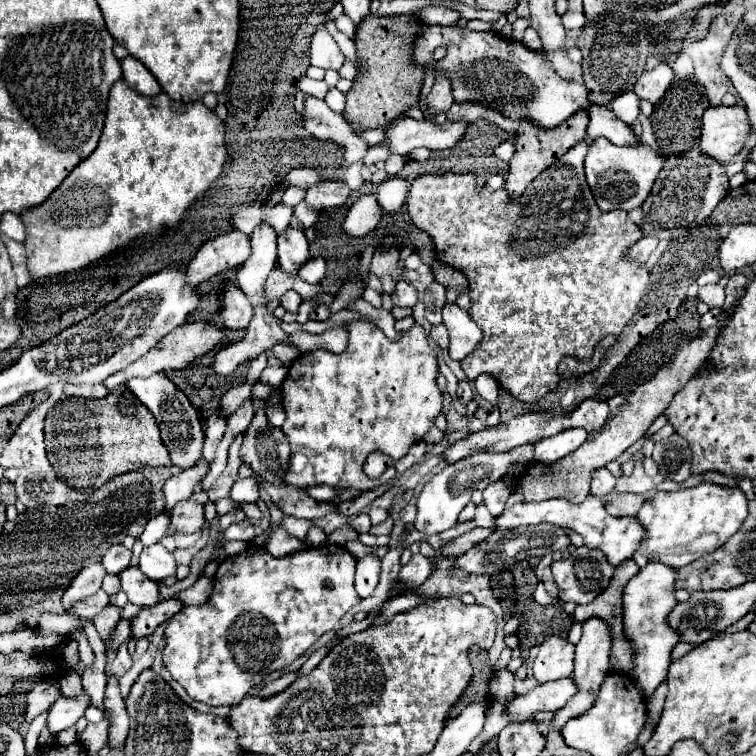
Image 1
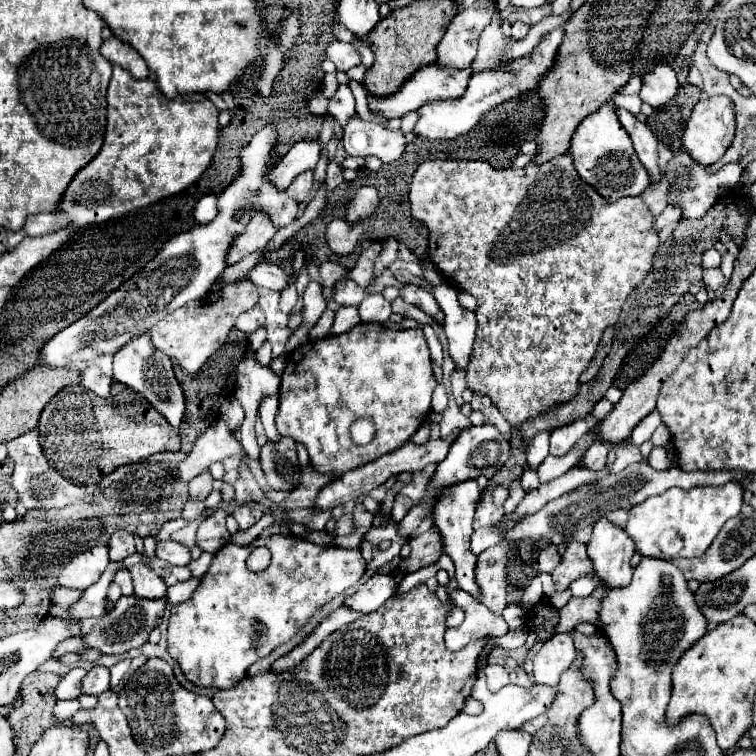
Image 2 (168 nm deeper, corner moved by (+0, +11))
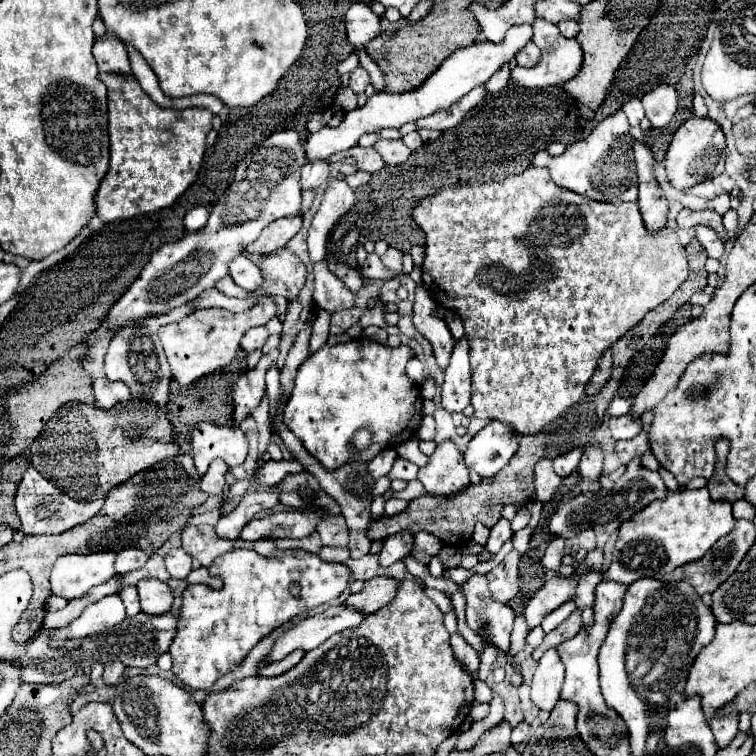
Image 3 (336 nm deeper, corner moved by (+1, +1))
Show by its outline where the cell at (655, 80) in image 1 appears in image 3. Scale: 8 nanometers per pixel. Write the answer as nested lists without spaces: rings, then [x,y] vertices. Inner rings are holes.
[[[658,85],[642,97],[642,105],[652,127],[666,127],[678,109],[678,93],[670,85]]]

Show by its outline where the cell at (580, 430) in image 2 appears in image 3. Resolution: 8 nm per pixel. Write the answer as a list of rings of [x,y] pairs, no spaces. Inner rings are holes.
[[[576,447],[568,453],[562,453],[554,459],[554,471],[560,475],[560,477],[568,477],[570,473],[576,471],[576,465],[580,463],[580,457],[582,457],[582,449]]]

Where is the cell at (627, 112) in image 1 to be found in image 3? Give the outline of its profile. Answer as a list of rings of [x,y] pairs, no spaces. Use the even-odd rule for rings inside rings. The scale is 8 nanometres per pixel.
[[[630,99],[630,101],[622,107],[622,111],[626,113],[630,125],[640,125],[640,121],[642,121],[642,117],[644,117],[644,109],[642,109],[640,99]]]

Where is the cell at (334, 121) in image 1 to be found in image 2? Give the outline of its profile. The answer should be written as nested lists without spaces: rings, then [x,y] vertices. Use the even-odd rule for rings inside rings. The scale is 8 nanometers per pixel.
[[[355,115],[345,127],[343,145],[349,155],[375,155],[383,163],[393,163],[405,151],[407,139],[403,131],[387,129],[377,123],[363,121],[359,115]]]

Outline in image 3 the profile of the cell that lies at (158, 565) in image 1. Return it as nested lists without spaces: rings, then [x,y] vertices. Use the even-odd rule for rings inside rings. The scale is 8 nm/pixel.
[[[172,549],[166,555],[166,569],[174,579],[186,579],[192,571],[192,557],[184,549]]]

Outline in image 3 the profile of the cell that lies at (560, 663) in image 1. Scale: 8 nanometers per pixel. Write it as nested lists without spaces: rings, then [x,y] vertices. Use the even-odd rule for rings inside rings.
[[[548,649],[538,661],[536,673],[532,677],[532,701],[542,711],[552,711],[554,703],[560,699],[560,689],[564,681],[564,663],[558,655],[558,649]],[[552,663],[552,671],[550,671]]]

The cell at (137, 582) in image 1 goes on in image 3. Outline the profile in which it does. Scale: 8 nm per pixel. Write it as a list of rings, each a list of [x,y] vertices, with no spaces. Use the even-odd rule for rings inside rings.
[[[140,579],[136,589],[140,595],[140,605],[142,605],[144,613],[162,615],[162,613],[170,611],[172,591],[166,583],[162,583],[158,579]]]

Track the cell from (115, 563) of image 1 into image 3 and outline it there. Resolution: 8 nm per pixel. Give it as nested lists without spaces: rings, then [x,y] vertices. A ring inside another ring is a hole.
[[[130,547],[130,549],[124,549],[124,551],[118,553],[114,565],[116,565],[116,571],[118,573],[128,573],[128,571],[134,571],[134,569],[144,567],[146,561],[148,561],[148,555],[142,549]]]

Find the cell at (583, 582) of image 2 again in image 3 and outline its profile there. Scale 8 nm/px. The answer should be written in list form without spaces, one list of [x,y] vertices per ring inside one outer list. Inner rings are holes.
[[[708,489],[672,491],[664,501],[654,501],[644,507],[634,519],[620,525],[620,537],[614,547],[614,559],[608,571],[602,573],[604,581],[618,581],[632,585],[642,577],[654,573],[670,573],[676,567],[702,559],[702,555],[736,525],[730,501],[714,501]]]

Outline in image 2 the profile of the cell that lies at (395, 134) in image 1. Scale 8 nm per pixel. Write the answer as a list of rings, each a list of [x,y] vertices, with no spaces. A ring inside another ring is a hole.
[[[557,27],[551,33],[547,33],[529,55],[523,55],[523,57],[519,57],[519,59],[515,59],[509,65],[499,67],[499,69],[473,73],[469,87],[461,99],[457,99],[457,101],[433,101],[433,103],[427,103],[425,107],[421,107],[417,111],[419,121],[415,125],[415,133],[425,137],[425,139],[453,139],[457,135],[471,131],[479,123],[483,113],[487,113],[489,109],[497,107],[499,103],[503,103],[507,99],[517,97],[523,91],[537,87],[541,77],[549,69],[553,69],[555,55],[557,55],[561,41],[563,41],[563,27]]]

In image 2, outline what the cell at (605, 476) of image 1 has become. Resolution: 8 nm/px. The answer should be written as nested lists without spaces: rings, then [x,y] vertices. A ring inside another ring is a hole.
[[[593,443],[585,457],[583,457],[583,467],[591,469],[591,471],[601,471],[605,467],[605,459],[607,459],[607,451],[609,447],[603,445],[603,443]]]

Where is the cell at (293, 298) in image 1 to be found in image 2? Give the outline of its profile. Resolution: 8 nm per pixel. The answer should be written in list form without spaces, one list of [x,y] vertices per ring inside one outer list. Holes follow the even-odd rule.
[[[259,261],[249,271],[247,279],[251,283],[255,283],[257,287],[267,287],[267,289],[277,289],[277,291],[283,291],[287,287],[287,277],[285,277],[283,269],[269,261]]]

